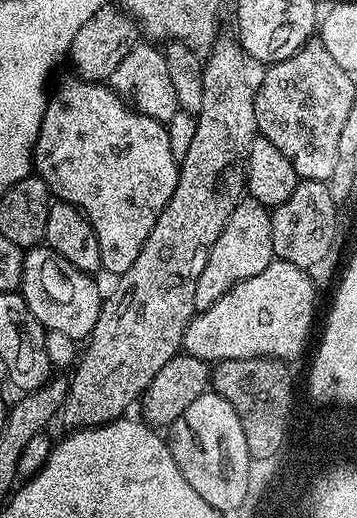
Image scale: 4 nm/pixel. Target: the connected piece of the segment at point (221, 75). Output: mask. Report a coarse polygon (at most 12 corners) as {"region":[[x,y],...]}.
{"region":[[252,58],[204,61],[180,178],[71,370],[69,430],[120,420],[181,352],[246,193]]}

